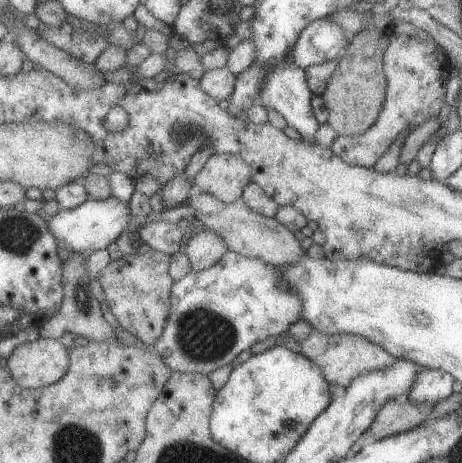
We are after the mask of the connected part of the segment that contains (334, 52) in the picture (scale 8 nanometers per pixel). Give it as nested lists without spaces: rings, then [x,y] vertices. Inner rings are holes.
[[[327,16],[303,28],[285,59],[288,64],[304,70],[339,57],[347,44],[343,30]]]

